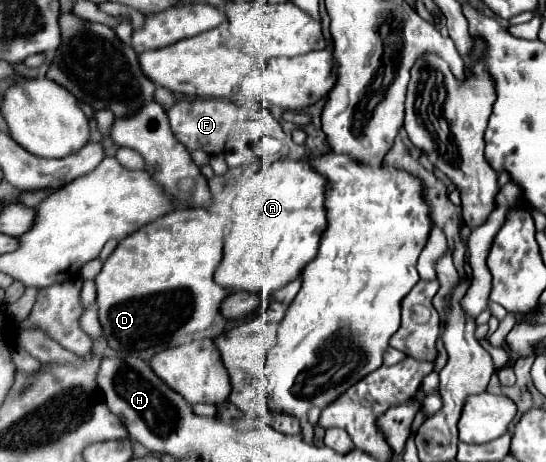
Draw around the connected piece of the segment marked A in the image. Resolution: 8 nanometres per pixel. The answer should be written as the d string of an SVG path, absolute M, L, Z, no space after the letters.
M277 160L263 164L263 168L249 178L237 192L233 200L233 228L225 238L223 262L215 272L215 282L229 292L255 292L269 298L287 282L299 278L301 270L317 256L317 246L321 234L327 228L327 192L329 180L313 168L309 160Z

